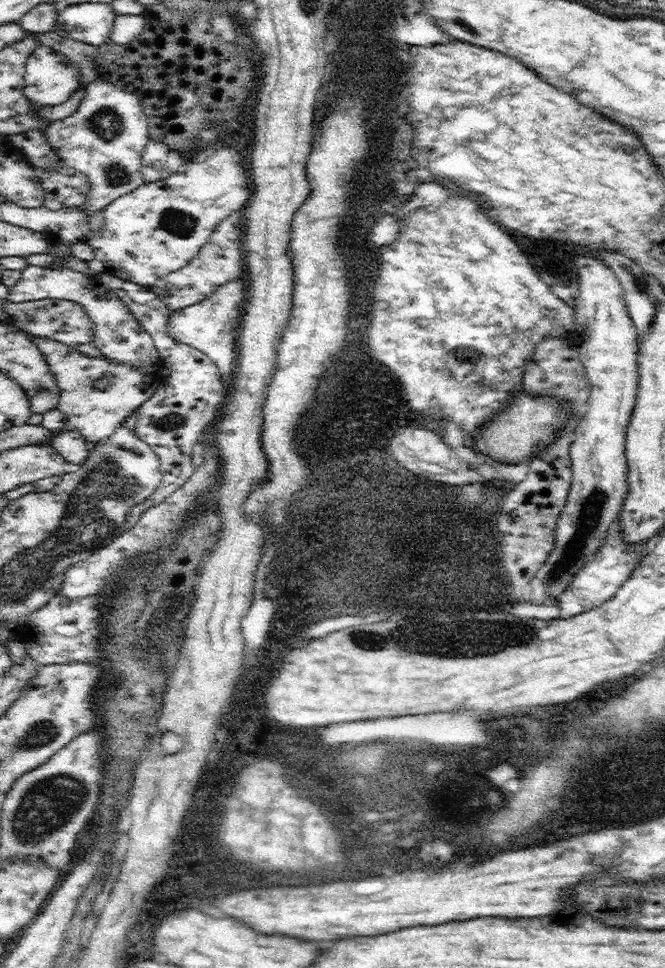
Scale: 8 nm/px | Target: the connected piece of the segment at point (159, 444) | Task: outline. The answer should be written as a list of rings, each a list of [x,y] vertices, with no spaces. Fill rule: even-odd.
[[[103,272],[99,282],[105,284],[107,290],[113,290],[117,296],[121,296],[121,300],[125,300],[125,304],[129,304],[133,314],[147,328],[147,332],[153,338],[153,344],[159,352],[157,392],[153,392],[153,396],[145,402],[145,406],[141,410],[137,410],[125,424],[129,424],[145,440],[145,444],[149,444],[149,448],[159,456],[163,480],[161,480],[159,488],[153,492],[153,496],[149,500],[145,500],[143,504],[139,504],[129,514],[129,520],[123,528],[123,532],[127,532],[141,520],[141,516],[149,508],[153,508],[153,506],[161,504],[165,498],[169,498],[195,472],[193,458],[191,458],[193,446],[203,442],[209,436],[211,426],[219,414],[219,408],[225,402],[225,386],[221,382],[219,368],[215,366],[215,362],[211,362],[211,358],[205,352],[201,352],[193,346],[185,346],[183,342],[177,342],[173,336],[169,336],[171,310],[165,306],[165,300],[161,300],[151,288],[145,288],[135,282],[127,282],[109,272]]]

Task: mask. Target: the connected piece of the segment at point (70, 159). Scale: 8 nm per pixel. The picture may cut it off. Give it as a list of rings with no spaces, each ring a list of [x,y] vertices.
[[[99,76],[85,88],[85,100],[81,102],[79,110],[71,118],[59,120],[49,126],[49,144],[53,148],[57,148],[59,156],[65,160],[65,166],[85,174],[93,186],[89,204],[81,208],[89,216],[93,216],[97,212],[105,212],[115,200],[135,192],[137,188],[141,188],[145,184],[145,174],[141,174],[143,154],[147,148],[147,118],[145,116],[147,114],[145,114],[145,108],[141,104],[139,96],[135,96],[133,92],[121,90]]]

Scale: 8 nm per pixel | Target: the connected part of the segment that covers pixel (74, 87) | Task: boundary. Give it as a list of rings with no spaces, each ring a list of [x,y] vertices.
[[[37,46],[37,50],[33,52],[33,56],[29,56],[29,64],[27,64],[27,96],[35,106],[59,106],[67,100],[71,100],[71,96],[85,88],[81,78],[81,66],[75,64],[69,56],[53,50],[51,46]]]

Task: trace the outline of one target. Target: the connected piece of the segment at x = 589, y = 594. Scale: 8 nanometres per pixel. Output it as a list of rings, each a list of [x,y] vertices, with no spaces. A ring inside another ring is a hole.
[[[613,526],[613,530],[607,532],[601,548],[597,548],[593,560],[589,560],[577,572],[577,576],[565,588],[565,594],[559,596],[559,614],[557,614],[557,620],[579,616],[579,614],[583,614],[587,610],[593,610],[593,608],[609,602],[615,596],[615,592],[623,586],[623,582],[629,580],[631,572],[639,566],[639,560],[643,558],[645,548],[647,548],[647,542],[627,546],[627,542],[623,540],[623,532],[619,530],[619,526]]]

